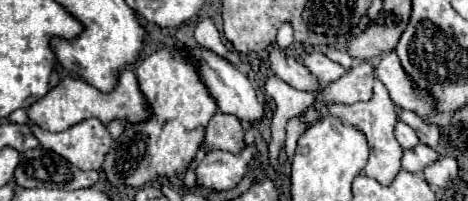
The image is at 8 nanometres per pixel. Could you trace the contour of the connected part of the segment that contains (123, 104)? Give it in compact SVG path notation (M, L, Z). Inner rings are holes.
M122 69L118 73L116 87L110 93L98 91L96 87L92 87L90 83L86 83L80 77L64 77L42 99L38 99L34 105L30 105L26 109L26 113L28 113L30 123L38 125L44 131L64 131L90 117L98 117L104 123L112 121L114 117L118 117L122 121L132 121L132 123L140 123L140 121L148 119L148 107L144 103L144 95L140 95L136 75L130 69Z

